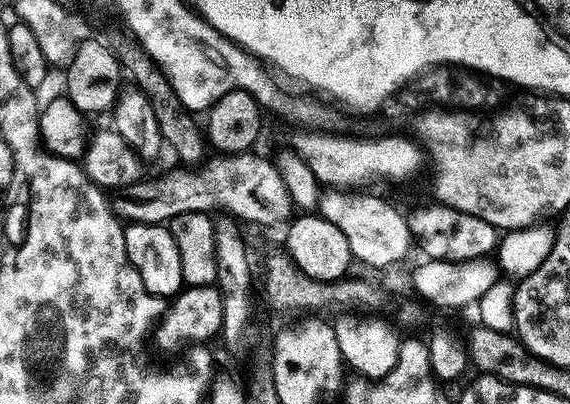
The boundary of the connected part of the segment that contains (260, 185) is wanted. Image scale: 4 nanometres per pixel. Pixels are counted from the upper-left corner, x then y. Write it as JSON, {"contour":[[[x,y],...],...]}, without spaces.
{"contour":[[[217,154],[211,159],[208,157],[197,169],[183,166],[183,208],[179,208],[180,212],[210,213],[215,207],[241,222],[265,226],[286,223],[295,207],[279,168],[272,159],[269,161],[256,154]]]}

